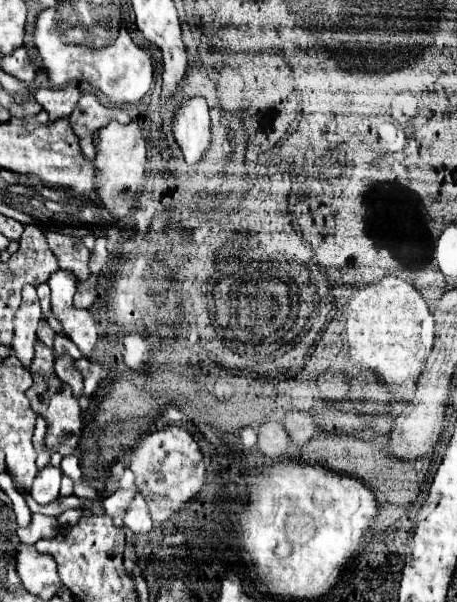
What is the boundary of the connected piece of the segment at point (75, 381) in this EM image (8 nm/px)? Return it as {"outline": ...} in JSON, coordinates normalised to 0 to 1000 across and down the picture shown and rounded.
{"outline":[[[142,591],[142,595],[133,595],[133,598],[120,598],[120,605],[125,605],[125,625],[129,625],[142,638],[151,638],[151,641],[160,645],[160,654],[173,661],[173,658],[177,658],[177,648],[182,648],[182,631],[177,631],[177,625],[160,615],[155,595]]]}

